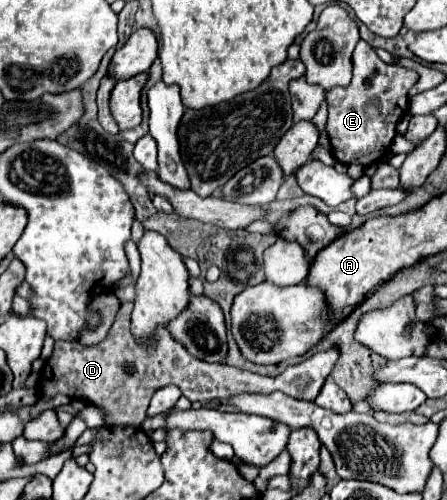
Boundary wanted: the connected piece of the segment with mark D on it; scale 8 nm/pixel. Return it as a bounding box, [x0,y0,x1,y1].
[41,303,339,427]

